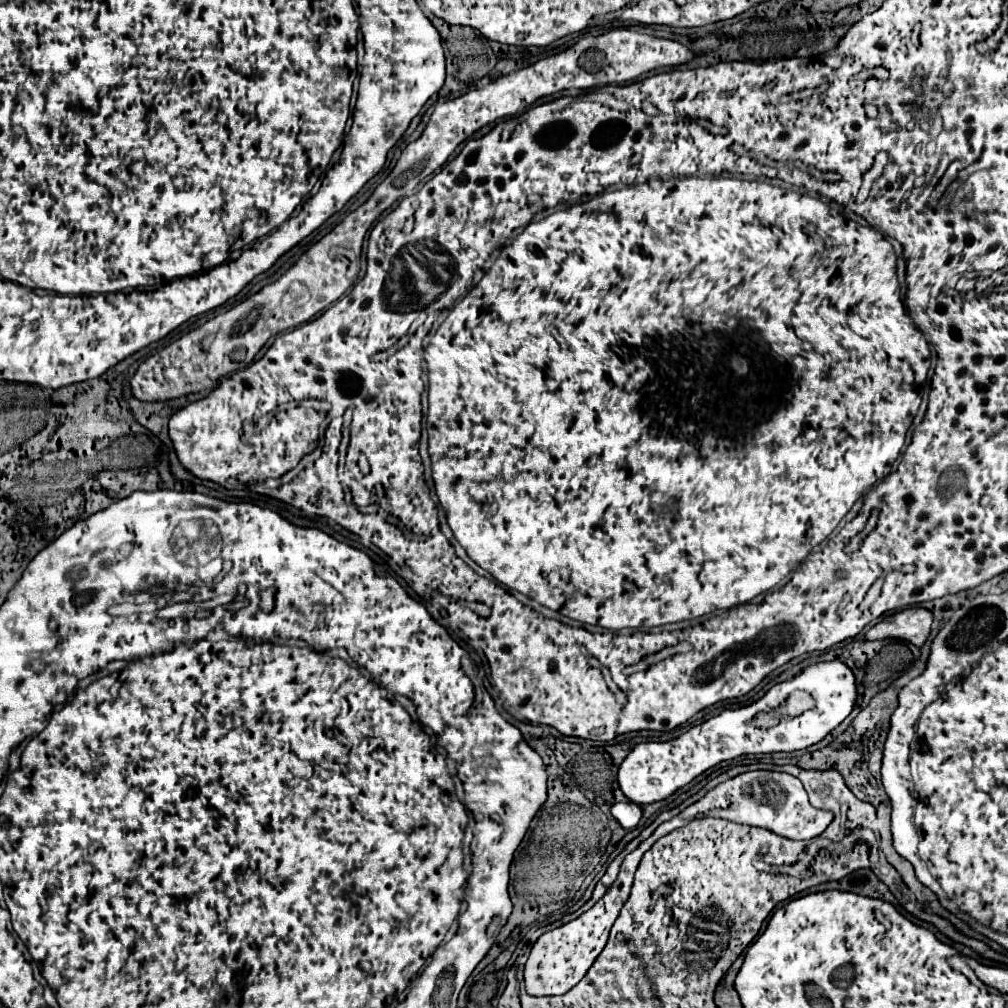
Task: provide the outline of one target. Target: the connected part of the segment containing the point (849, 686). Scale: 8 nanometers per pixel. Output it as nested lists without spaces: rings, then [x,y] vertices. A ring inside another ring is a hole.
[[[841,661],[817,663],[807,667],[791,681],[777,683],[759,701],[739,709],[725,709],[717,717],[711,717],[701,725],[691,727],[677,739],[665,743],[639,743],[621,763],[617,775],[621,791],[633,803],[615,803],[611,807],[611,813],[621,823],[623,829],[633,829],[641,819],[639,805],[671,797],[677,789],[689,785],[695,777],[719,765],[721,761],[731,761],[749,753],[807,749],[819,743],[829,731],[833,731],[839,723],[847,719],[847,715],[853,711],[855,699],[857,699],[855,677],[845,663]],[[797,691],[813,697],[815,705],[803,713],[787,715],[789,697]]]

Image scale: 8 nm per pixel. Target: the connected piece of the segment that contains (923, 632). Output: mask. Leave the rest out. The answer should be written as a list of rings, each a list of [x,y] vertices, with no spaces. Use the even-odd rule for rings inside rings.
[[[911,607],[897,611],[885,619],[881,619],[877,625],[873,625],[863,639],[877,641],[877,639],[901,639],[909,641],[913,645],[923,645],[931,633],[933,615],[931,611],[923,607]]]

